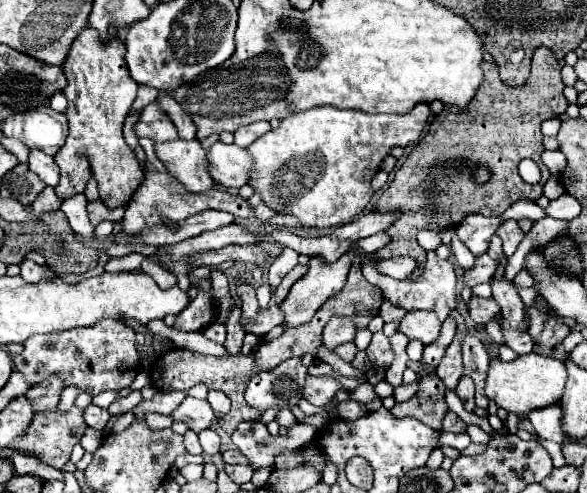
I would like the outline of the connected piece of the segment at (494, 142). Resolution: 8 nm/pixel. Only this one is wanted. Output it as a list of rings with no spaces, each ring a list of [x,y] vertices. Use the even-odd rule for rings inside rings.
[[[545,47],[537,49],[531,61],[531,75],[521,87],[505,85],[499,79],[497,65],[493,61],[481,63],[481,69],[483,83],[469,105],[465,109],[447,105],[433,117],[427,133],[395,171],[393,181],[377,201],[377,211],[387,213],[401,209],[401,219],[387,231],[391,235],[391,243],[371,257],[393,259],[409,255],[417,259],[419,269],[411,279],[421,277],[421,269],[425,265],[425,251],[415,239],[417,231],[443,231],[459,225],[471,213],[503,215],[503,211],[519,199],[539,199],[543,195],[543,185],[551,175],[541,161],[541,153],[545,151],[541,123],[559,117],[569,105],[563,95],[565,85],[561,81],[561,65],[557,63],[557,57]],[[527,157],[539,163],[543,177],[537,185],[523,183],[517,173],[519,161]],[[477,165],[487,165],[491,169],[493,175],[489,183],[477,185],[471,181],[471,171]]]

